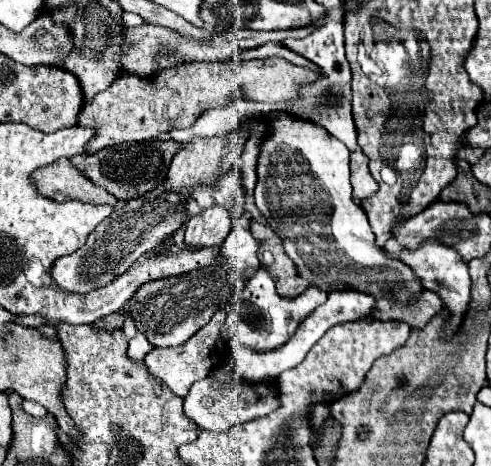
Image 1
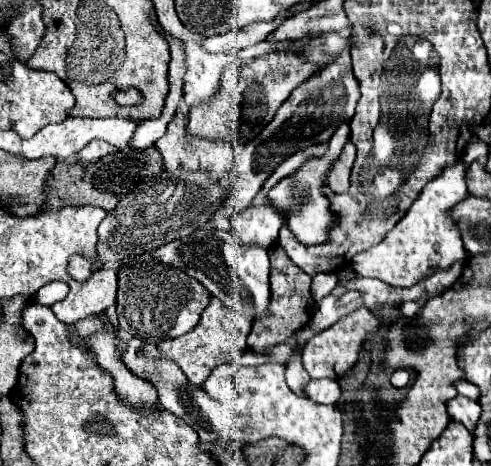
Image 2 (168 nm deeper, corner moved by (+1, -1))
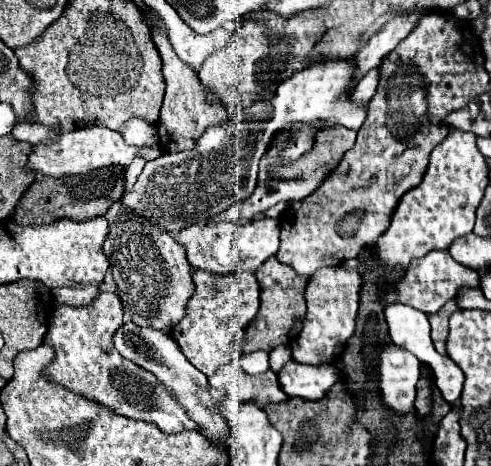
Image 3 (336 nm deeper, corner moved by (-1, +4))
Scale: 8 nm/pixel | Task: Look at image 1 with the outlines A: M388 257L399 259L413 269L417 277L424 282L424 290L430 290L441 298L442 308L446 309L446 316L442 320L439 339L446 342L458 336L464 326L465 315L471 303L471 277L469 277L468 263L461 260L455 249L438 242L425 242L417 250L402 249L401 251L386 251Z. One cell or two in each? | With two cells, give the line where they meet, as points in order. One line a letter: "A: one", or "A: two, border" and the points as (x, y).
A: one

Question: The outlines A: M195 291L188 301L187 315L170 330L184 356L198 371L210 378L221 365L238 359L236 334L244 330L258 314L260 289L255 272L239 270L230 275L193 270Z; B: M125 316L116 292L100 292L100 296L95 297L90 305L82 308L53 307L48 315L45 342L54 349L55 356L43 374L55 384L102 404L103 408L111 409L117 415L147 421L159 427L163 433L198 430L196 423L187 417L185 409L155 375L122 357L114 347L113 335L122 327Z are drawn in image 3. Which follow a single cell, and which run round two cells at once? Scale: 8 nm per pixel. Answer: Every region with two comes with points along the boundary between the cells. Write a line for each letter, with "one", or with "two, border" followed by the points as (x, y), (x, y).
A: one
B: one

